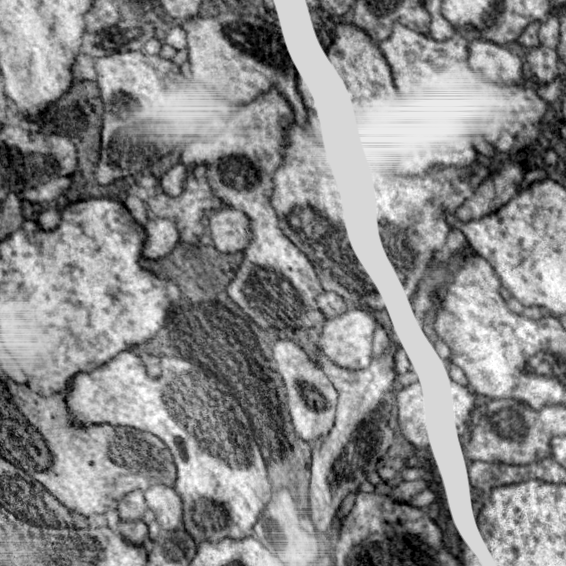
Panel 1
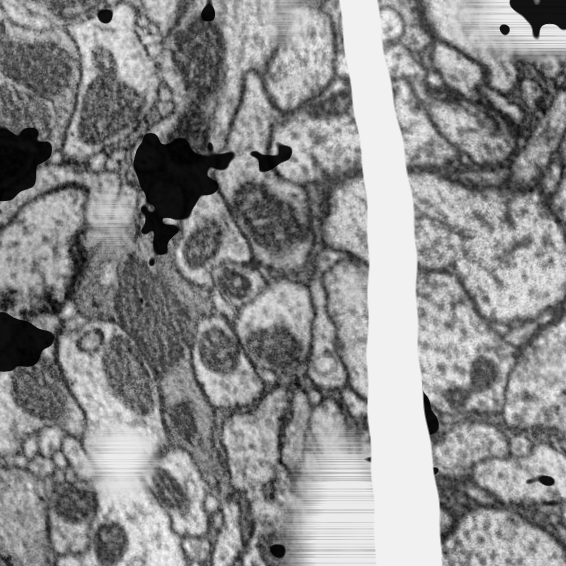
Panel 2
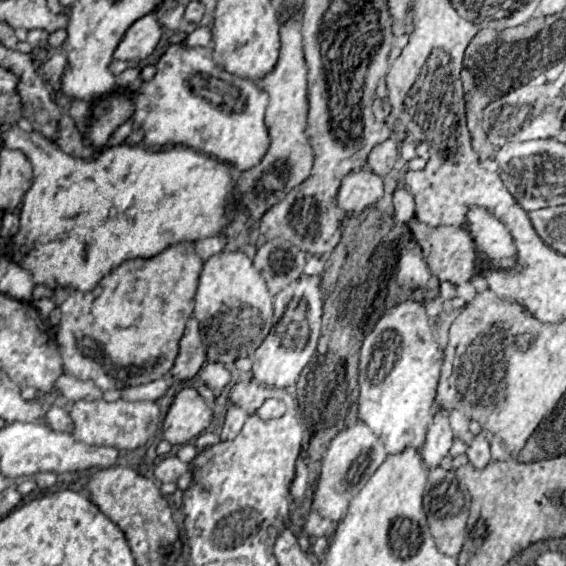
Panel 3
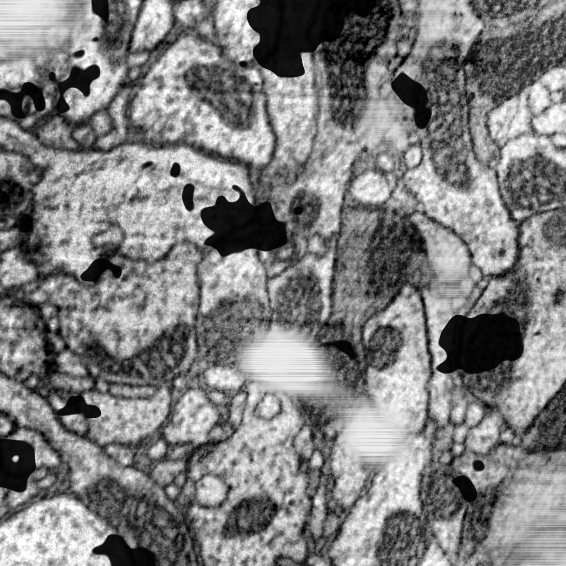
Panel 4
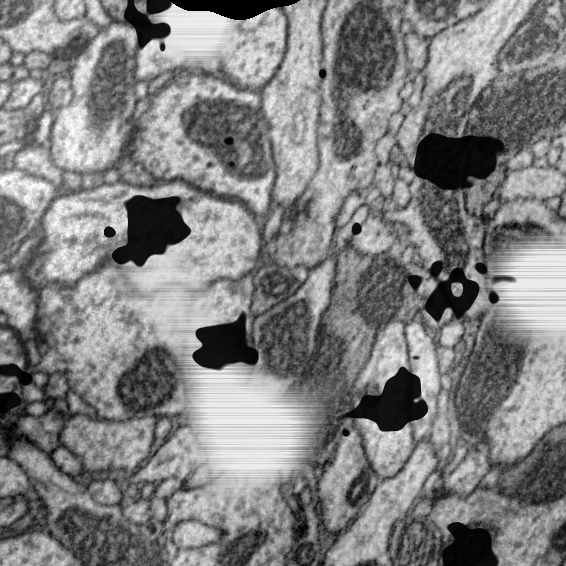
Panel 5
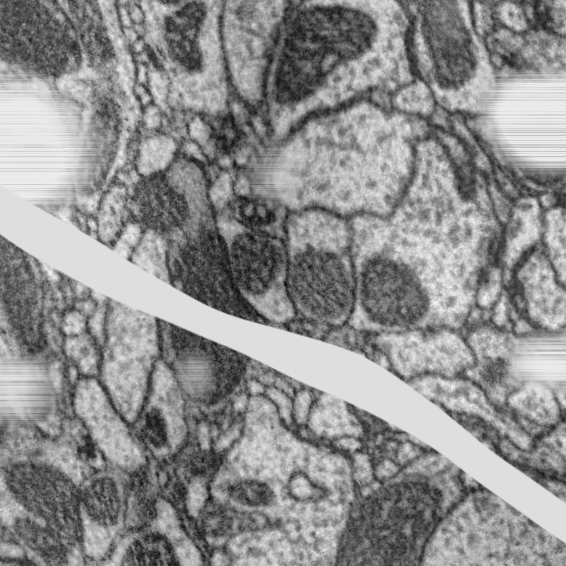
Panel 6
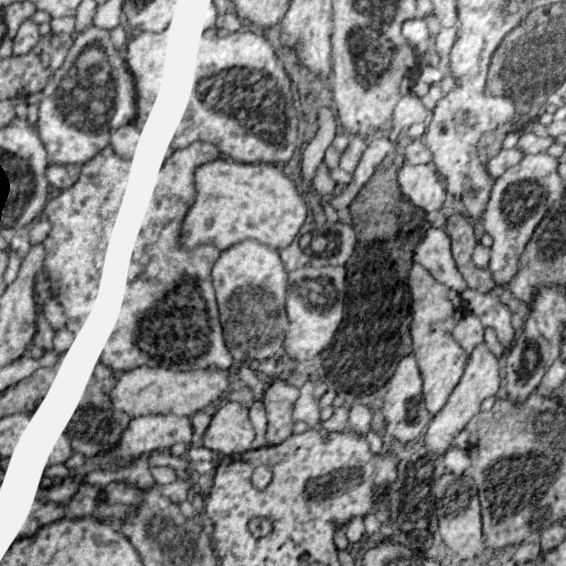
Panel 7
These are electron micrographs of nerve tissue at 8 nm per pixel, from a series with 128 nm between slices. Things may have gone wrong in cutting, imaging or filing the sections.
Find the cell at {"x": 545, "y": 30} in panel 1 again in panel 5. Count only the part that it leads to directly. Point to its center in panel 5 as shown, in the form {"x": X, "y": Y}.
{"x": 41, "y": 61}

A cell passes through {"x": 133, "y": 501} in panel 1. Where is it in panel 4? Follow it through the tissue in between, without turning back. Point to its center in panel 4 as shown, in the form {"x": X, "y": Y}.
{"x": 459, "y": 403}

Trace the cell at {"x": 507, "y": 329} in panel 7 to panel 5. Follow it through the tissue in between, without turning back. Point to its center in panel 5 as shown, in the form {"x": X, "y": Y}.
{"x": 524, "y": 235}

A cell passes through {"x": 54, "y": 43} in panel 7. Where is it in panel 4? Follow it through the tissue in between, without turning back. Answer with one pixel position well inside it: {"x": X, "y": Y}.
{"x": 56, "y": 66}

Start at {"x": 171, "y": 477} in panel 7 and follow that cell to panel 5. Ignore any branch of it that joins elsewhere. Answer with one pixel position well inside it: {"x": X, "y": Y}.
{"x": 105, "y": 492}

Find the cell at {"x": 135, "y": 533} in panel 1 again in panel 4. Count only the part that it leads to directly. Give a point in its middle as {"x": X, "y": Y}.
{"x": 480, "y": 438}

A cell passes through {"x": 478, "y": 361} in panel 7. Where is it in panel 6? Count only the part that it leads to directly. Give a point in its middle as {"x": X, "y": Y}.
{"x": 110, "y": 435}

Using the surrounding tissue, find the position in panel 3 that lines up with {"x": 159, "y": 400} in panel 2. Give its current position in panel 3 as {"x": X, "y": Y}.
{"x": 352, "y": 394}

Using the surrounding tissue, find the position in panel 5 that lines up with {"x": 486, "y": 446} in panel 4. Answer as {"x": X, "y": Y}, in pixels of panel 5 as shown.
{"x": 462, "y": 501}

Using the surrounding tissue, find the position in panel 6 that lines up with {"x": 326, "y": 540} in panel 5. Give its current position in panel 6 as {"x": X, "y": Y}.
{"x": 190, "y": 500}

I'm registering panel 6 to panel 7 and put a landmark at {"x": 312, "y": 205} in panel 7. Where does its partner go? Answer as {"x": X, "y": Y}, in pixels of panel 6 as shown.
{"x": 253, "y": 170}

